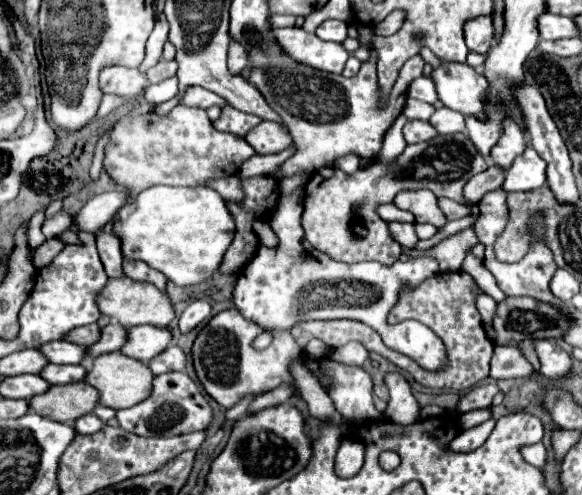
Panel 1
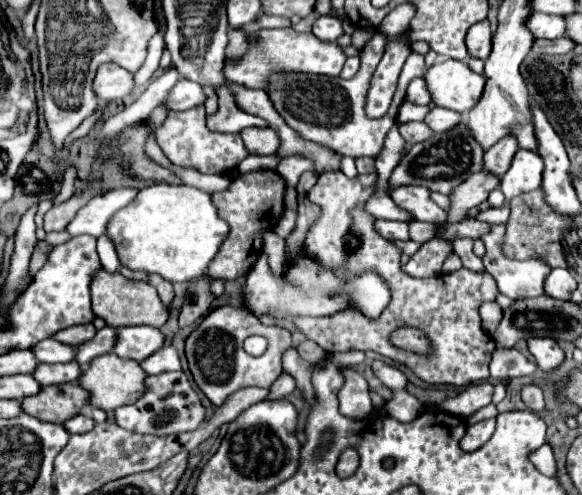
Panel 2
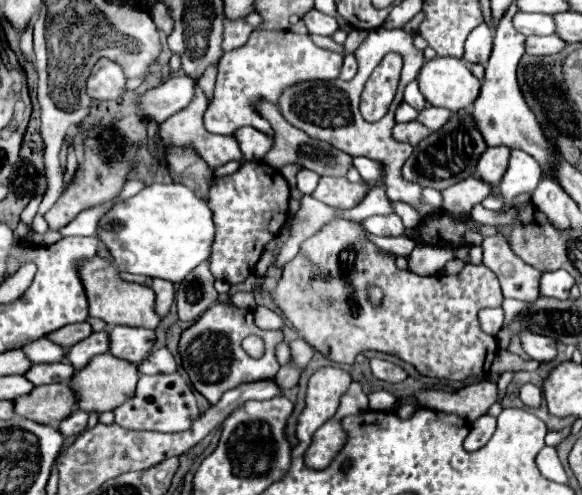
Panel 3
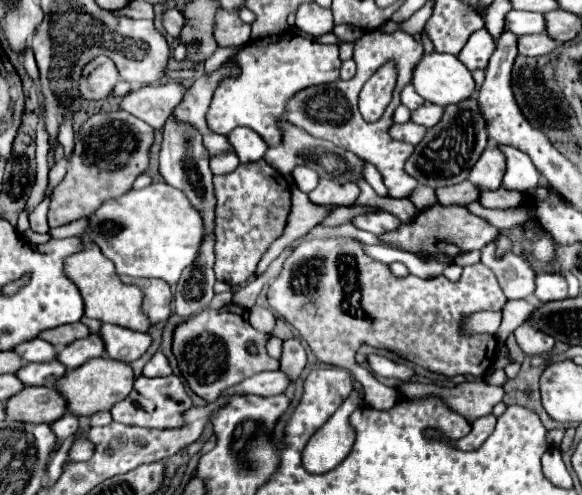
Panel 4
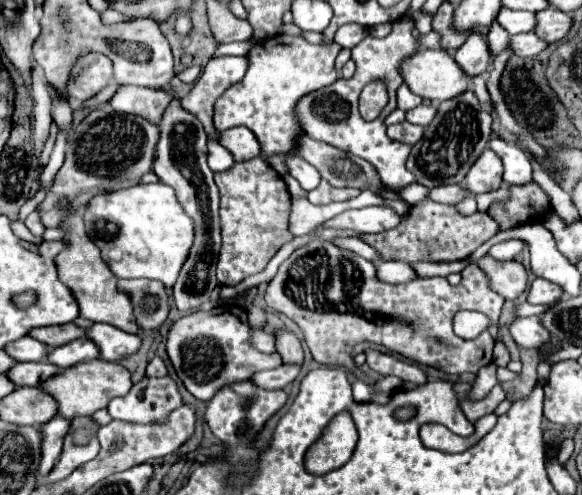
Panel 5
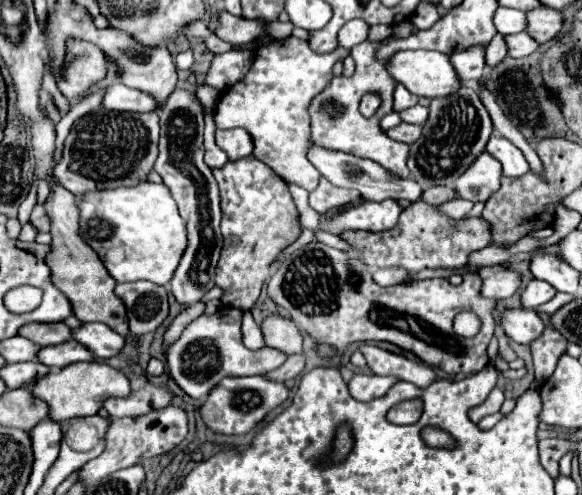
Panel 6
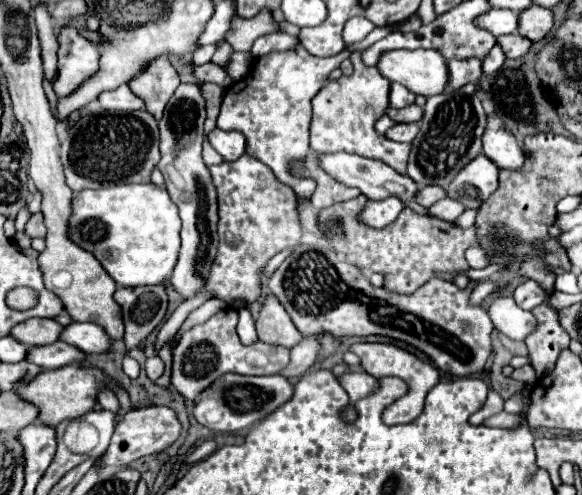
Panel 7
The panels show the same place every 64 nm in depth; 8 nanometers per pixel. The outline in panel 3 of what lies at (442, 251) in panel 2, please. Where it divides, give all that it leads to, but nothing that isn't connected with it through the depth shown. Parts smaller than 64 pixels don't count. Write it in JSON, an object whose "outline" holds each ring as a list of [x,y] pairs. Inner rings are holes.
{"outline":[[[418,244],[414,248],[414,252],[410,254],[410,264],[408,268],[420,276],[428,276],[428,274],[436,274],[440,272],[446,262],[450,262],[454,258],[452,248],[438,248],[438,246],[430,246],[430,244]]]}

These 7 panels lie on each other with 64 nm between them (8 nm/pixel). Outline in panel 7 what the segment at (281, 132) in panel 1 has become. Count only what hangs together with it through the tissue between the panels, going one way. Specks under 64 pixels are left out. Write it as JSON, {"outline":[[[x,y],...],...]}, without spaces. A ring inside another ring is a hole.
{"outline":[[[214,128],[208,134],[208,142],[226,162],[238,160],[244,154],[244,136],[240,132],[224,132]]]}

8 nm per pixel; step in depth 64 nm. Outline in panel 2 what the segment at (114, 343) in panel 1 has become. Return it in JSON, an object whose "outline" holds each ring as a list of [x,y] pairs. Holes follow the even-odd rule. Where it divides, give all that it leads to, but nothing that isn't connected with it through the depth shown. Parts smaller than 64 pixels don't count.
{"outline":[[[104,326],[100,332],[96,332],[96,336],[94,336],[92,340],[86,340],[84,344],[80,344],[80,346],[76,348],[76,362],[78,362],[80,366],[84,366],[84,364],[88,364],[92,358],[96,358],[96,356],[100,356],[100,354],[112,352],[114,342],[116,342],[116,330]]]}

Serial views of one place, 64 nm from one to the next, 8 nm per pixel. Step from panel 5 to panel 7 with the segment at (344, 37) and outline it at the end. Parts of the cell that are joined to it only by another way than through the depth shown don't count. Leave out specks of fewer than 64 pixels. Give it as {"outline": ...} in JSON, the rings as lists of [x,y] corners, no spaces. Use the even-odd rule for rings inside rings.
{"outline":[[[350,18],[344,26],[344,40],[346,44],[354,44],[354,42],[360,42],[364,40],[376,26],[370,22],[370,20],[364,20],[364,18]]]}

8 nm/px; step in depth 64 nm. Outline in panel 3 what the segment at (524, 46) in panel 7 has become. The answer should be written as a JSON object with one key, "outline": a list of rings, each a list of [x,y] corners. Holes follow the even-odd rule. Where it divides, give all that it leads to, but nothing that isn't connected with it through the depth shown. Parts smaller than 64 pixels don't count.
{"outline":[[[528,36],[526,38],[526,54],[542,56],[556,54],[564,48],[564,42],[558,36]]]}

